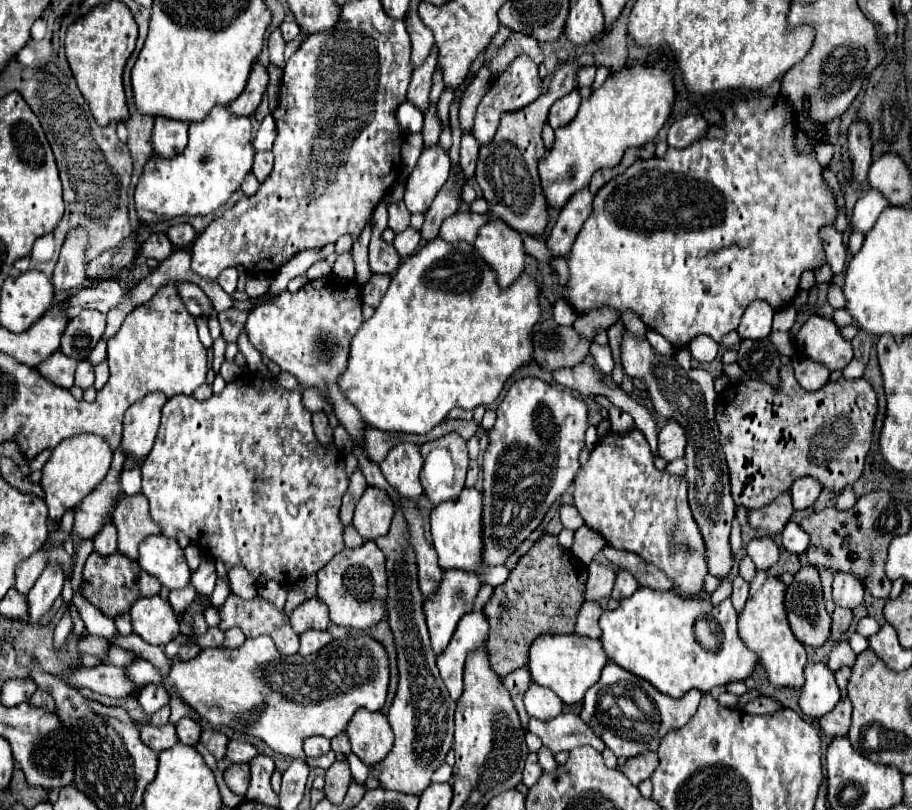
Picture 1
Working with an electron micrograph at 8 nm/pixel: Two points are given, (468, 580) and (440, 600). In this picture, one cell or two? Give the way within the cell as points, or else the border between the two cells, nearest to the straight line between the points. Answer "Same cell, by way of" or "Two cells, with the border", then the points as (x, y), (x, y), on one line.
Same cell, by way of (449, 583)

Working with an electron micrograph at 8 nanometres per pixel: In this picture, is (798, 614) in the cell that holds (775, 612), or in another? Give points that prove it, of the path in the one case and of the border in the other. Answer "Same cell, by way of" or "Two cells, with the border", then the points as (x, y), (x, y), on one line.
Two cells, with the border (787, 587), (785, 595), (785, 609), (787, 610), (789, 625), (791, 626), (791, 629), (793, 630), (795, 637), (804, 646), (806, 646)

